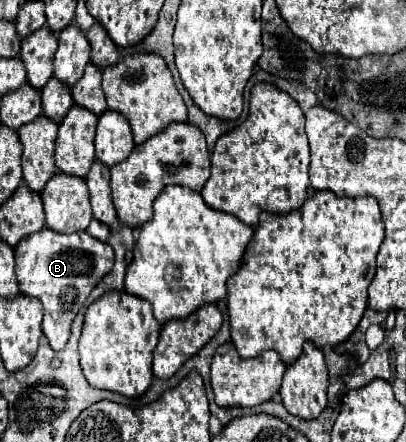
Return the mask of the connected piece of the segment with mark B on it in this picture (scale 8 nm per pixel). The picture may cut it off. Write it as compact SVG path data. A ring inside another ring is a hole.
M50 228L36 232L16 246L16 278L24 296L38 298L44 306L42 330L54 350L62 350L70 338L70 326L92 288L112 270L114 250L86 232L58 234Z

